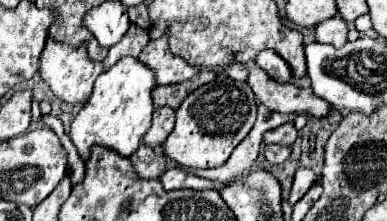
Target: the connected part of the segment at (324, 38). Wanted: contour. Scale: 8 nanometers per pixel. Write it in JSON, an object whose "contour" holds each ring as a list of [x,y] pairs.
{"contour":[[[340,16],[328,18],[316,26],[316,40],[322,44],[334,44],[334,46],[344,46],[346,44],[346,22]]]}

